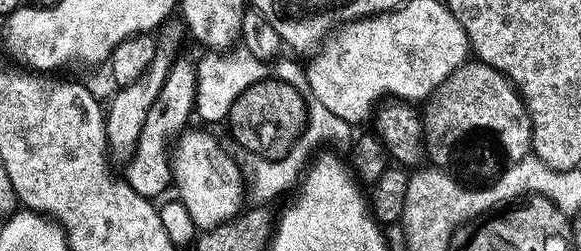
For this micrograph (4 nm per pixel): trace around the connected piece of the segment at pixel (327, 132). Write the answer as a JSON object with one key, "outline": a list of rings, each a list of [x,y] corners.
{"outline":[[[295,62],[291,66],[291,73],[286,73],[285,79],[288,84],[294,86],[299,94],[306,99],[306,125],[300,134],[300,138],[293,144],[292,149],[281,159],[263,159],[259,155],[246,153],[241,162],[249,171],[249,179],[245,188],[245,200],[252,207],[260,207],[268,204],[273,198],[290,190],[298,183],[300,176],[304,173],[308,162],[312,159],[311,154],[323,144],[335,144],[348,147],[355,136],[354,127],[337,114],[332,114],[327,106],[323,106],[318,99],[313,98],[311,84],[307,80],[307,72],[304,63]]]}

